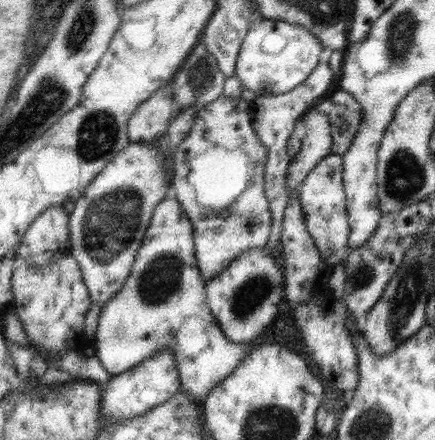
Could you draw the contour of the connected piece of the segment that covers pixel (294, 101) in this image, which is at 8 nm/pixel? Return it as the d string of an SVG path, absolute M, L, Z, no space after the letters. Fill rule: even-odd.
M325 48L325 51L321 53L321 61L308 75L309 77L301 85L297 85L297 88L294 88L291 92L257 96L252 101L253 105L251 108L254 113L252 126L260 142L267 148L267 165L265 165L263 189L270 205L270 212L272 213L272 226L265 251L280 243L282 219L284 218L284 211L289 200L289 195L286 191L286 169L289 163L291 163L287 152L288 139L293 135L292 132L297 118L303 117L311 107L314 107L321 101L323 94L328 89L331 89L333 75L335 74L329 66L331 55L332 51Z

